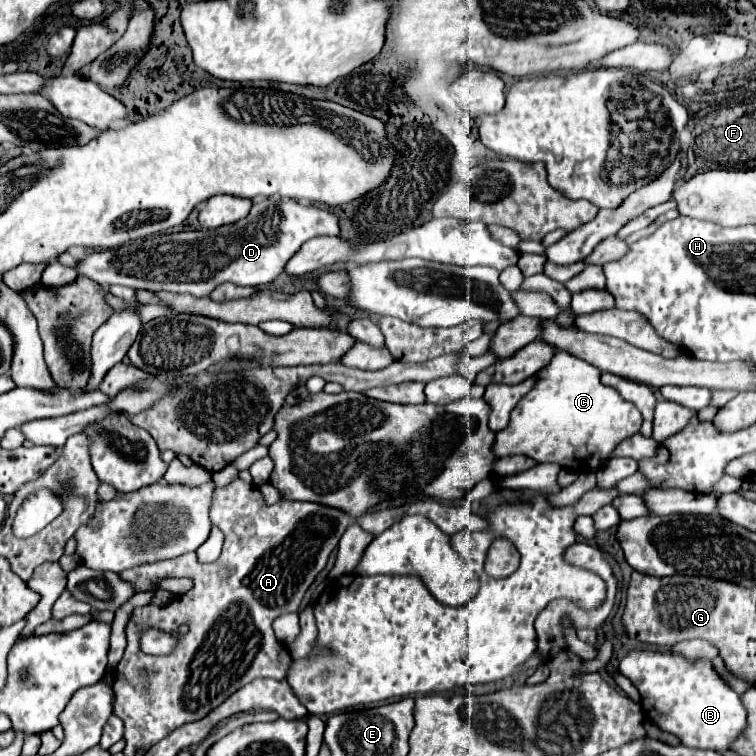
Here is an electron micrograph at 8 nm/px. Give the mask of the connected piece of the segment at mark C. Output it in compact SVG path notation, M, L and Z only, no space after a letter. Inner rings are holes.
M564 351L554 353L550 363L536 373L534 387L518 401L518 405L510 413L510 423L506 429L496 433L496 455L528 455L538 463L556 463L574 473L596 473L606 465L612 451L628 437L636 435L642 425L640 411L624 401L616 389L608 389L600 383L600 371Z

